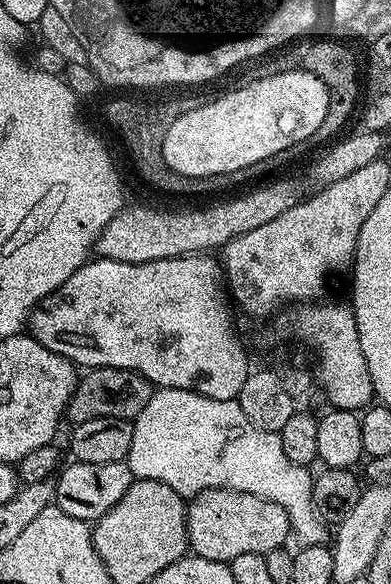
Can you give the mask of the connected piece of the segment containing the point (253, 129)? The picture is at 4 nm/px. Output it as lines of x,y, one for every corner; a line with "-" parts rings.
299,69
261,78
249,86
232,87
230,91
216,100
215,97
208,99
207,104
197,110
182,114
169,127
163,142
163,161
177,174
205,178
253,166
273,154
281,154
281,150
291,148
297,142
310,140
329,110
329,90
326,89
325,82
314,74

